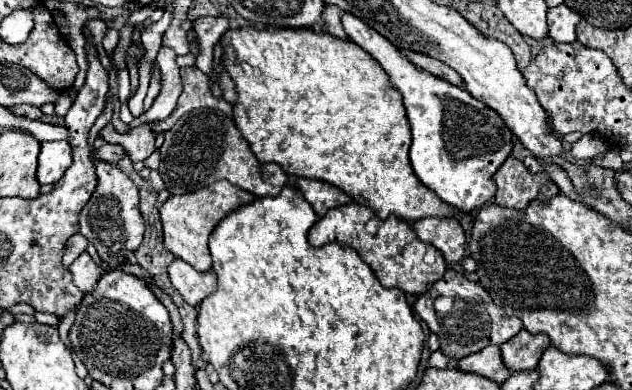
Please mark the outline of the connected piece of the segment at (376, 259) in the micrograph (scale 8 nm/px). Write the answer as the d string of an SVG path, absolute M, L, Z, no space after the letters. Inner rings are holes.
M361 205L333 207L311 227L309 243L313 247L323 247L327 243L353 247L363 257L363 261L371 265L383 287L397 287L409 295L425 293L427 285L433 285L437 277L445 275L447 263L441 253L432 245L425 245L407 221L397 217L389 217L385 221L377 219L377 235L369 235L369 227L373 227L371 209L363 209Z

